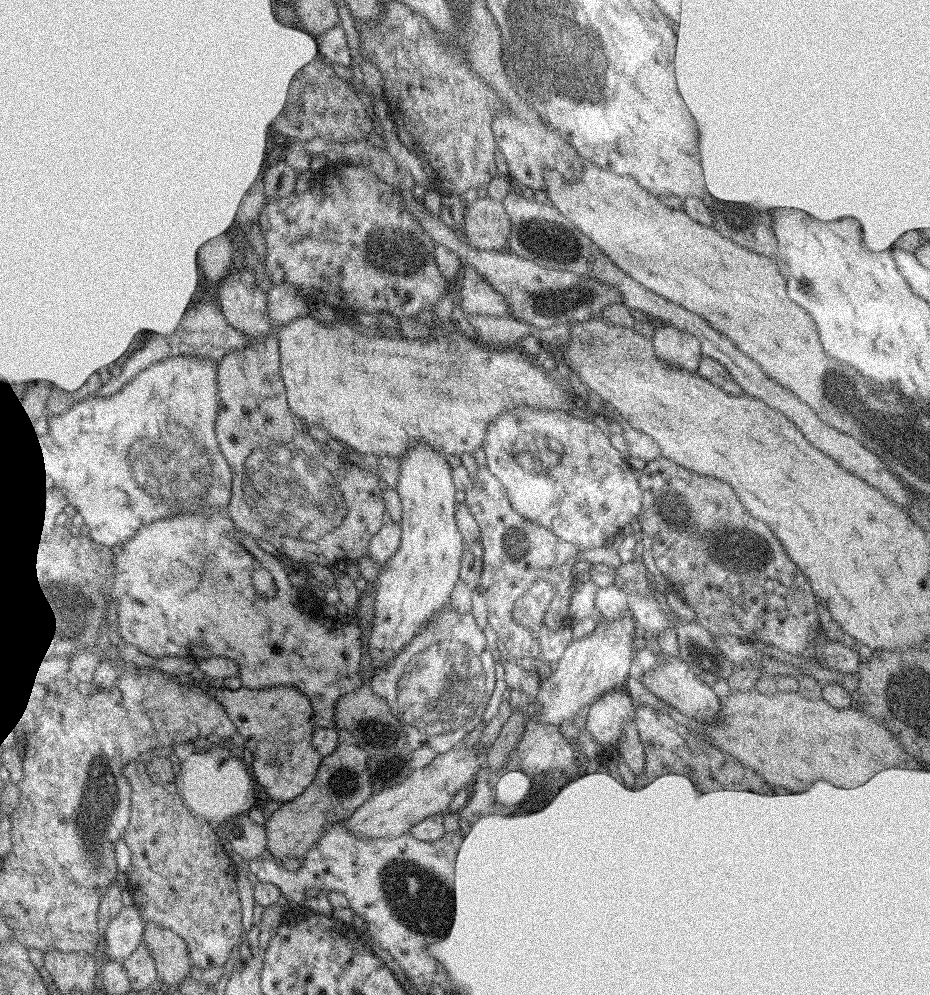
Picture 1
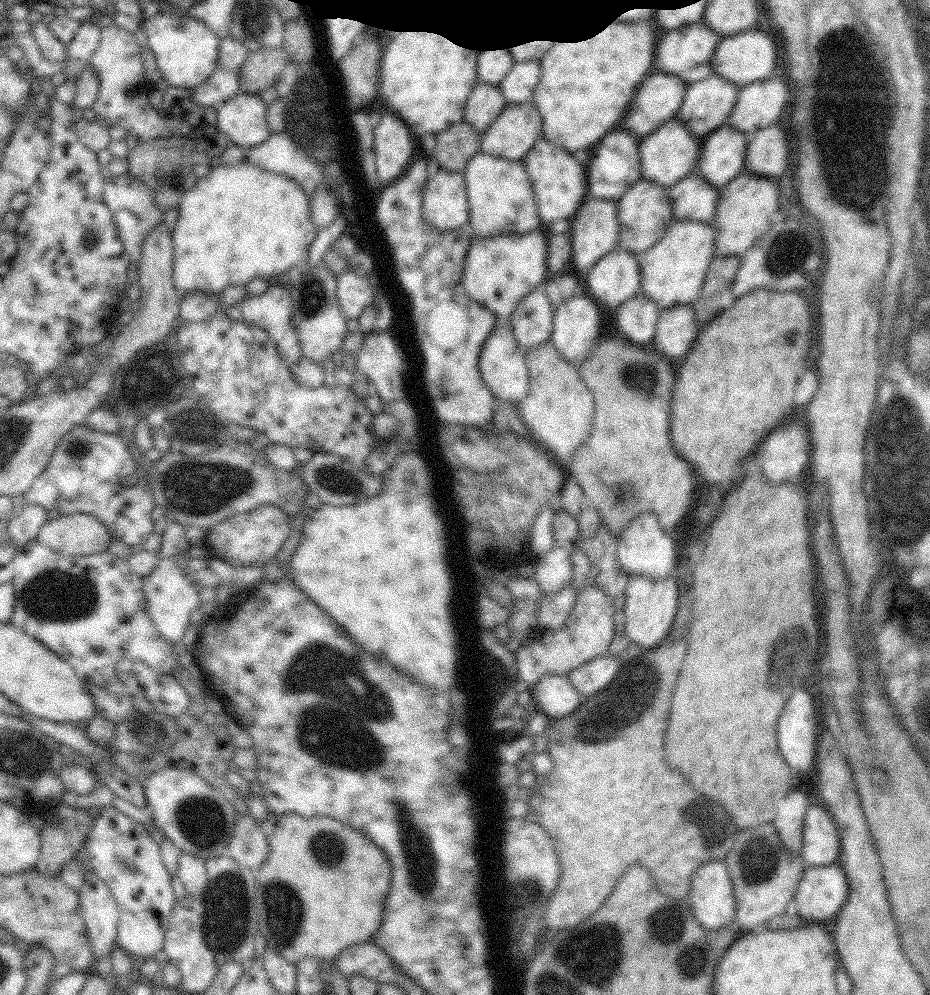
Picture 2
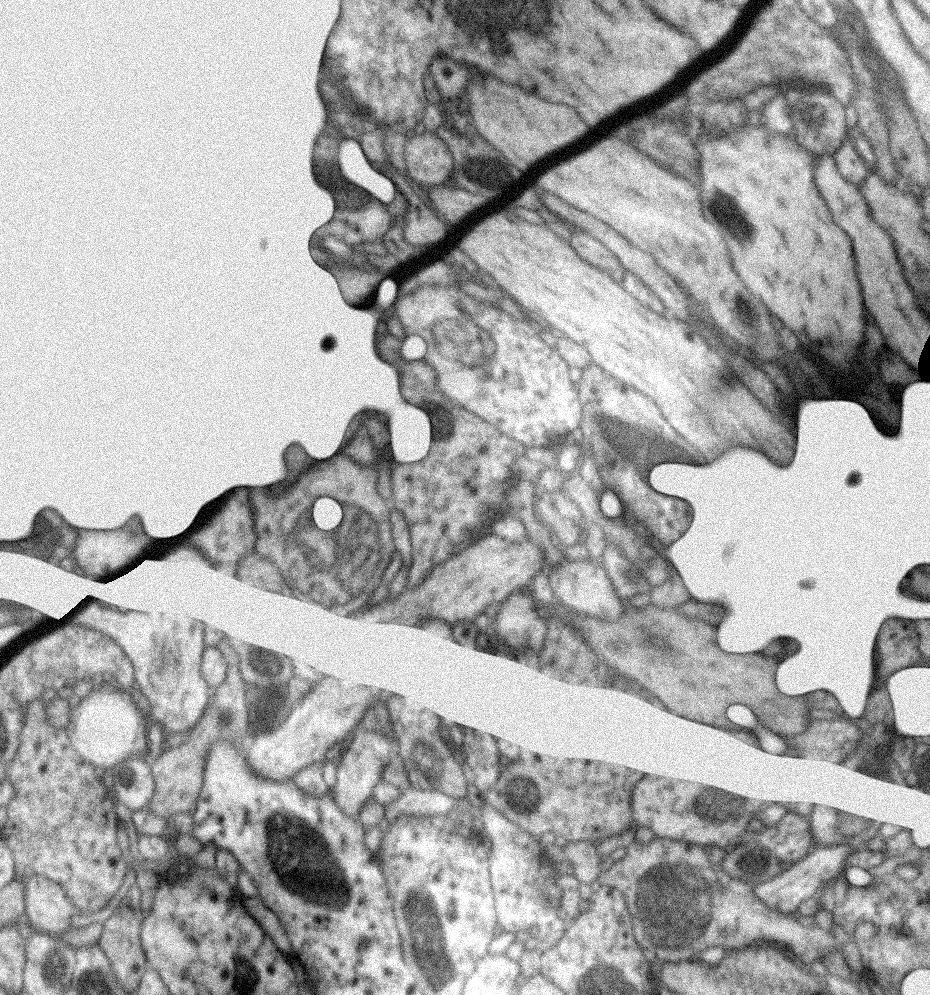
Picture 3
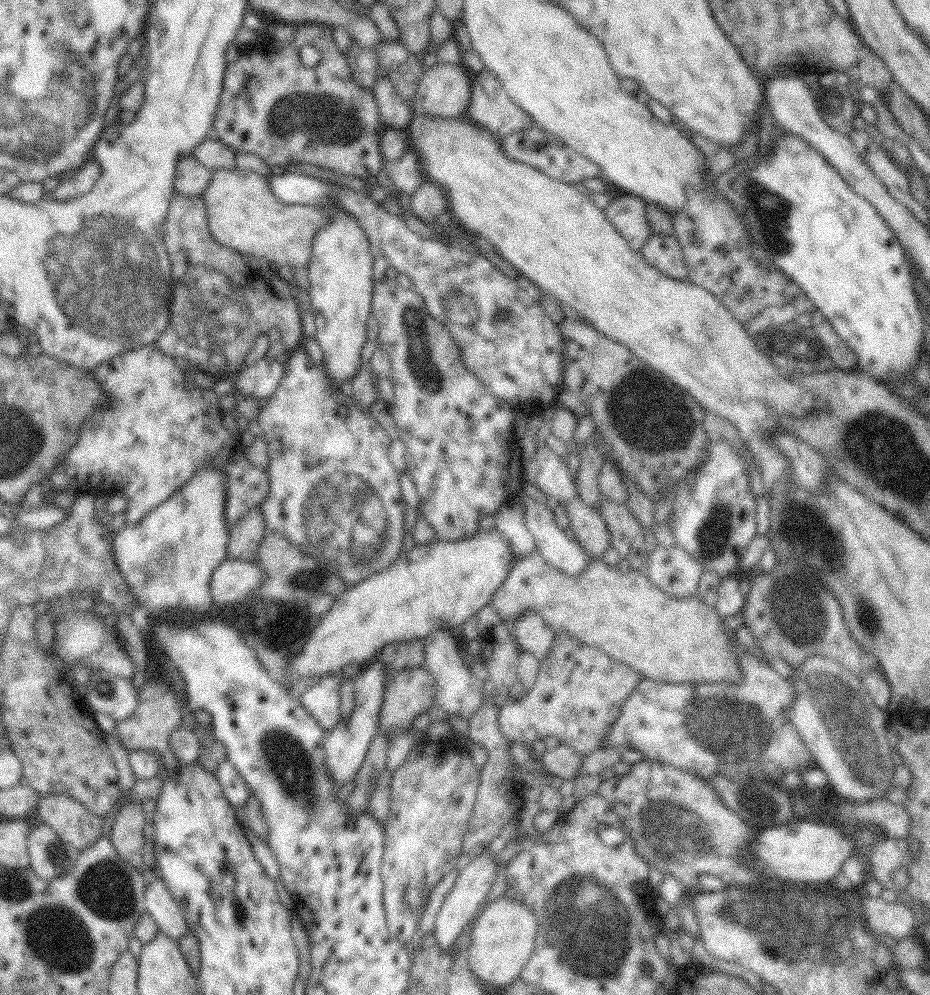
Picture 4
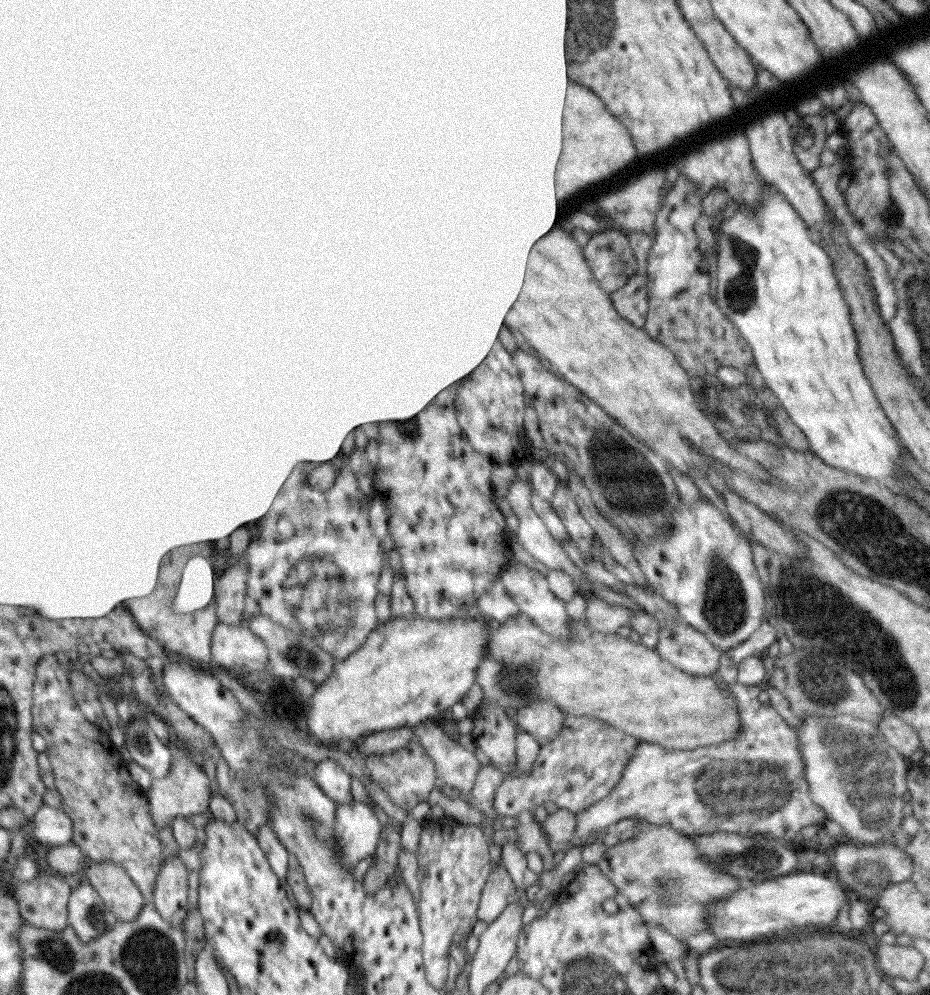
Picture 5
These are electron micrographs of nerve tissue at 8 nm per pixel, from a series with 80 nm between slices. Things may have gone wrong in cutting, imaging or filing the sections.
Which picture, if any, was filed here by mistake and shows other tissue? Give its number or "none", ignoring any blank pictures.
2

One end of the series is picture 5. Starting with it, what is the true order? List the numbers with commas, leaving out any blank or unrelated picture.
5, 4, 3, 1

